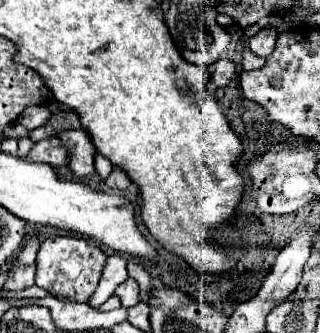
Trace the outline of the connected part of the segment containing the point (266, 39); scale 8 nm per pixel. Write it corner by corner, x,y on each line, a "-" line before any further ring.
267,25
257,35
253,35
247,43
249,43
251,53
255,53
259,57
267,57
275,49
275,41
277,41
277,31
273,25

